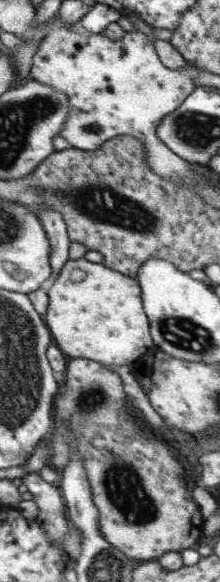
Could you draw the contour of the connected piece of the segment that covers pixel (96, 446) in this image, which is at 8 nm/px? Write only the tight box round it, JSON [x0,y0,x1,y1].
[44,358,204,561]

